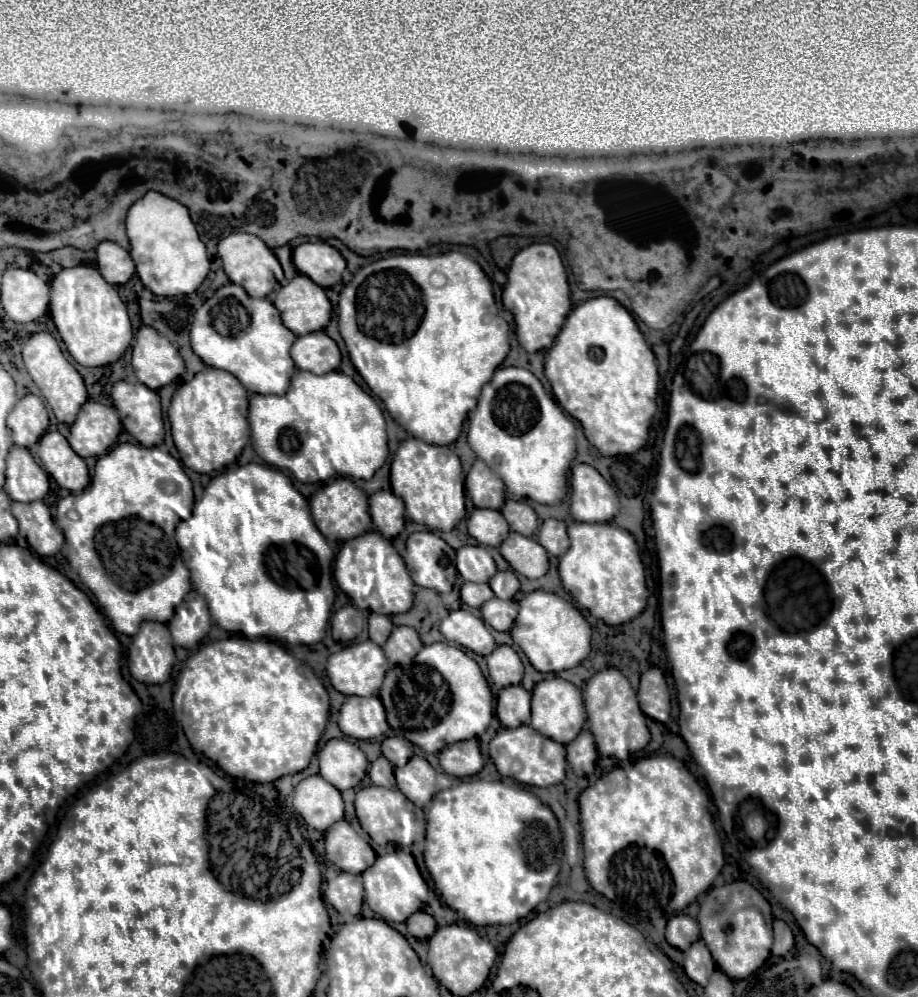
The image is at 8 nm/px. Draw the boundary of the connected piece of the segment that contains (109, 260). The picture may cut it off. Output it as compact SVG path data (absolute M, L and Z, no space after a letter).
M101 242L97 246L97 268L109 284L125 284L135 272L129 252L115 242Z

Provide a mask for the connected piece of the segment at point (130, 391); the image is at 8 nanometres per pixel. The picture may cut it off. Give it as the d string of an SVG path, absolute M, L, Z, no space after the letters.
M117 382L111 390L113 404L121 416L125 430L143 446L157 446L163 442L163 416L157 392L145 384Z

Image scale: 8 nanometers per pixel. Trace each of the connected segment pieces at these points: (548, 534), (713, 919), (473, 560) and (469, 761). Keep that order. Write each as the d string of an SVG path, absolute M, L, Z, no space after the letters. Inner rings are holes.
M545 520L537 532L537 542L551 554L561 556L569 548L569 536L567 536L567 524L563 520Z
M731 882L711 888L699 910L701 938L707 944L717 966L733 980L743 980L753 974L769 956L773 944L771 906L749 882Z
M463 546L457 550L457 570L467 582L487 582L495 572L495 562L483 546Z
M463 740L463 742L451 744L449 748L443 748L439 752L439 764L447 774L459 776L459 778L481 772L483 756L479 752L477 740Z

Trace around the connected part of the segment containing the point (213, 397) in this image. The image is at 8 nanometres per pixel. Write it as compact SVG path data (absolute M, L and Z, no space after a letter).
M205 368L191 382L185 382L171 398L169 424L171 436L183 464L199 474L219 472L233 464L249 442L247 392L241 382L219 368Z

